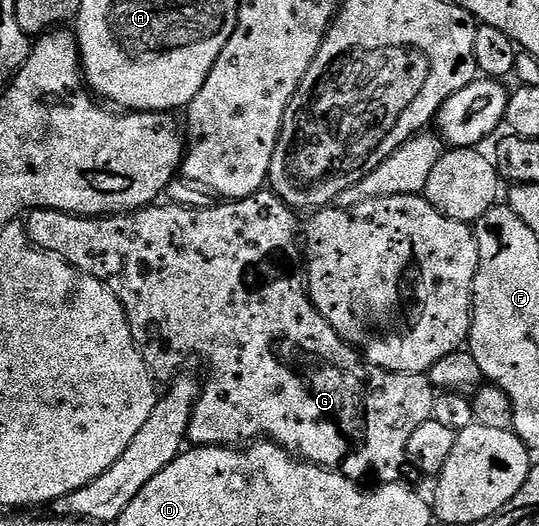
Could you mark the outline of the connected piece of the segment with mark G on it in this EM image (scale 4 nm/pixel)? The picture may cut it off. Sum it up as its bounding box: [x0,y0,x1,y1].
[26,190,438,484]

